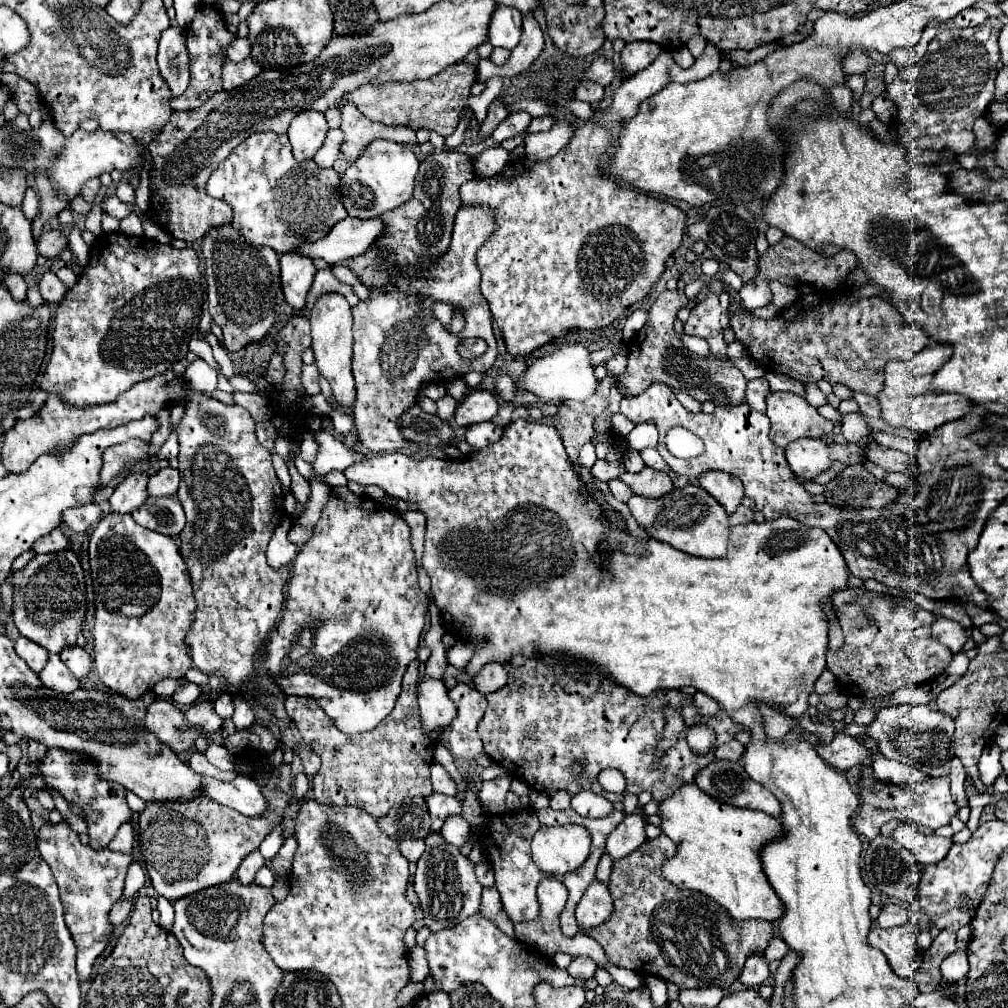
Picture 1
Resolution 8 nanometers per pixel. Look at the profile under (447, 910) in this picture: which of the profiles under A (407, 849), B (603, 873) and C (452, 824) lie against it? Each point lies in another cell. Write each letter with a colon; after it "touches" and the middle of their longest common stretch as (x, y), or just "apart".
A: touches (423, 852)
B: apart
C: touches (448, 842)

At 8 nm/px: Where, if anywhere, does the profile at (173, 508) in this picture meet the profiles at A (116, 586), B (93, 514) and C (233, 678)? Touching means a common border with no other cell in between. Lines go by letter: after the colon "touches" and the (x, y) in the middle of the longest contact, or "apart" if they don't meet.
A: touches (149, 528)
B: apart
C: touches (184, 513)

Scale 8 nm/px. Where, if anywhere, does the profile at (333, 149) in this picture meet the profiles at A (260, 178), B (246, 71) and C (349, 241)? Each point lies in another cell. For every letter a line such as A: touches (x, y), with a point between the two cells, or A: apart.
A: touches (321, 166)
B: apart
C: apart

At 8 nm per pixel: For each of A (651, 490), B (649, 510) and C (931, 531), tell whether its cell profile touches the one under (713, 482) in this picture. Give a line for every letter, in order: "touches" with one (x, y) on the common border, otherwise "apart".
A: apart
B: touches (715, 499)
C: touches (728, 474)

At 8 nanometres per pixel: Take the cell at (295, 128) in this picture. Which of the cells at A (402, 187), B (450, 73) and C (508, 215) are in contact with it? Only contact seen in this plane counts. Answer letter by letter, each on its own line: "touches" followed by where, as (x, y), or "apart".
A: apart
B: touches (326, 121)
C: apart

